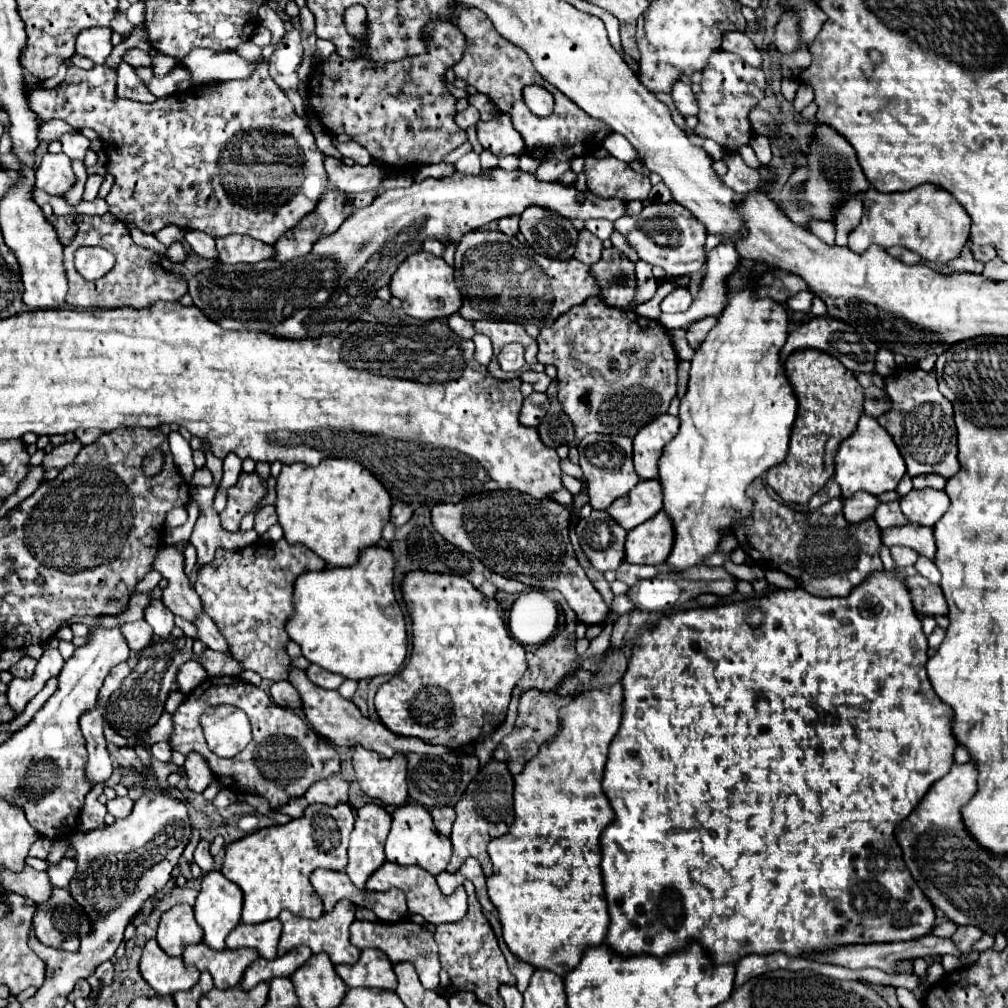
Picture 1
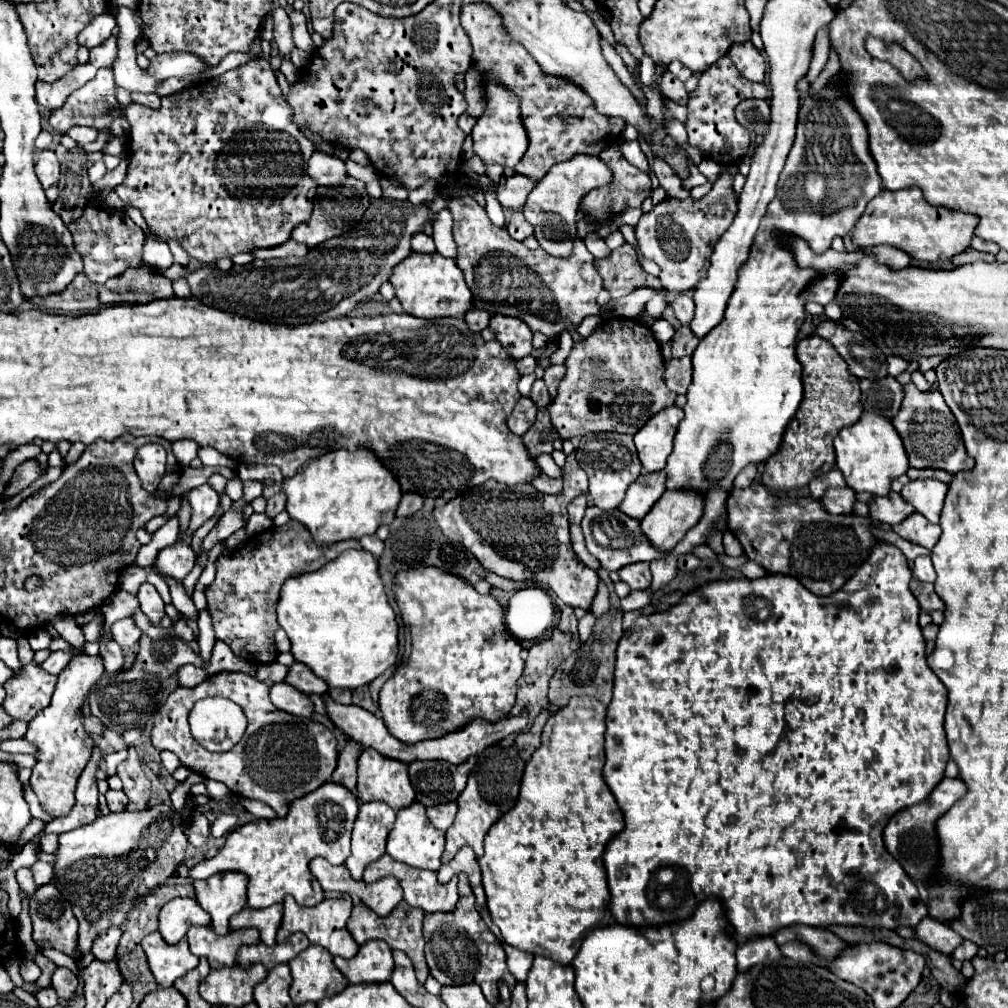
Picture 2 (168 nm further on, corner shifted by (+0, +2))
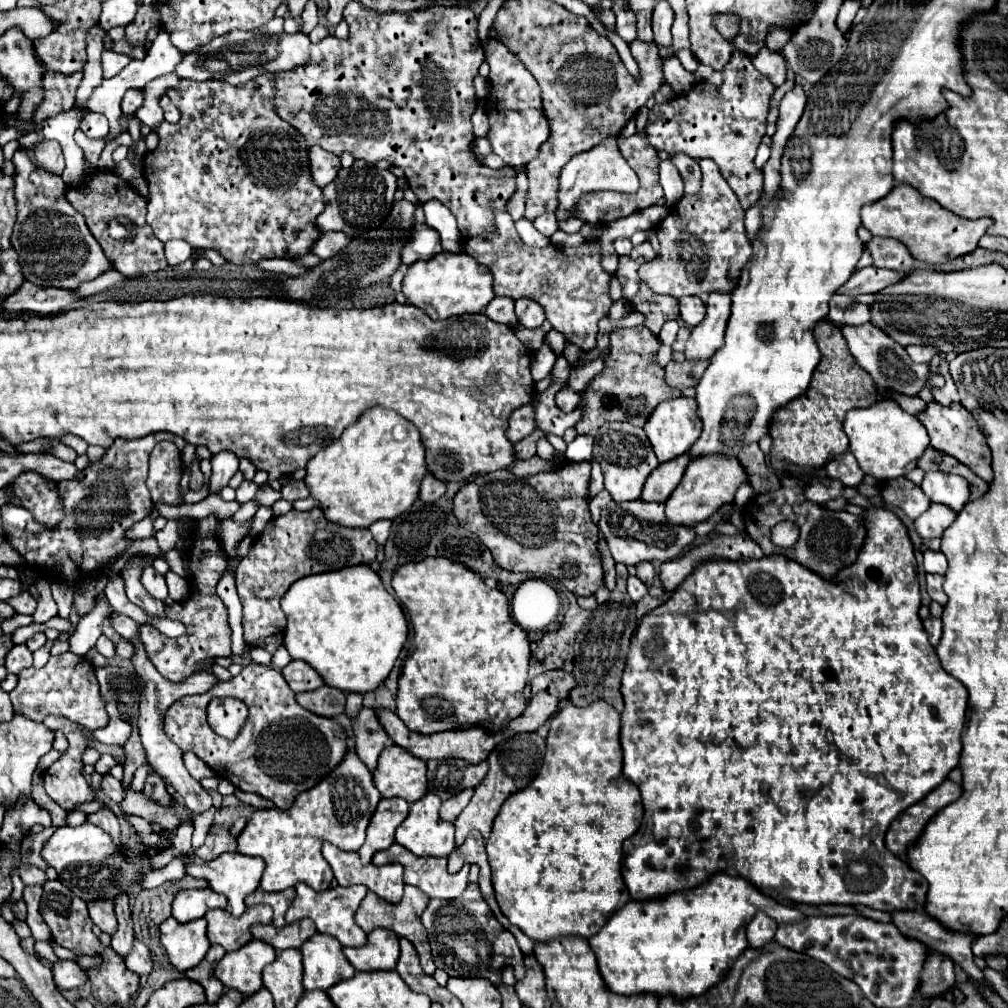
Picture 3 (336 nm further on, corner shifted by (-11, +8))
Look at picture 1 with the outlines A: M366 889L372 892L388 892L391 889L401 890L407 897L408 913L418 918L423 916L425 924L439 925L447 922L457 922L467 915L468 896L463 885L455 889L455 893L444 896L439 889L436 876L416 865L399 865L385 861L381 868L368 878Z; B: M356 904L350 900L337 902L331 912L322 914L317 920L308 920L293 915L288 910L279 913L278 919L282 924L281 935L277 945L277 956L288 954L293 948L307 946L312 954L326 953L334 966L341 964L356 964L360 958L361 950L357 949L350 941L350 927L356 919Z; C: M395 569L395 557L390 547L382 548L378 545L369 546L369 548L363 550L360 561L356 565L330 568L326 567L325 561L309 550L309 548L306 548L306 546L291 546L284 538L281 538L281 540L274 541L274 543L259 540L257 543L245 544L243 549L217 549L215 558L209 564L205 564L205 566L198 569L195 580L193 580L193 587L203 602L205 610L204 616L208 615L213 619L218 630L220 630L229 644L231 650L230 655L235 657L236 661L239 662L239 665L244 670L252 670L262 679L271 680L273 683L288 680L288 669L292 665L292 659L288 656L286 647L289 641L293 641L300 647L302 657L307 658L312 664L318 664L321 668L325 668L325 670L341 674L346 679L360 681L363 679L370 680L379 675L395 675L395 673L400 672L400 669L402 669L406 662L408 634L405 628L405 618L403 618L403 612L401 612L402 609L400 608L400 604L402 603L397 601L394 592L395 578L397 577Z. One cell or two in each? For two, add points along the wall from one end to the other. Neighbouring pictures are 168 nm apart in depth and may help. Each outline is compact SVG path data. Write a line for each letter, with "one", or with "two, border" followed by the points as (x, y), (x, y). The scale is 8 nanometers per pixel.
A: one
B: one
C: two, border (326, 567), (305, 571), (294, 581), (294, 611), (285, 623), (291, 640)

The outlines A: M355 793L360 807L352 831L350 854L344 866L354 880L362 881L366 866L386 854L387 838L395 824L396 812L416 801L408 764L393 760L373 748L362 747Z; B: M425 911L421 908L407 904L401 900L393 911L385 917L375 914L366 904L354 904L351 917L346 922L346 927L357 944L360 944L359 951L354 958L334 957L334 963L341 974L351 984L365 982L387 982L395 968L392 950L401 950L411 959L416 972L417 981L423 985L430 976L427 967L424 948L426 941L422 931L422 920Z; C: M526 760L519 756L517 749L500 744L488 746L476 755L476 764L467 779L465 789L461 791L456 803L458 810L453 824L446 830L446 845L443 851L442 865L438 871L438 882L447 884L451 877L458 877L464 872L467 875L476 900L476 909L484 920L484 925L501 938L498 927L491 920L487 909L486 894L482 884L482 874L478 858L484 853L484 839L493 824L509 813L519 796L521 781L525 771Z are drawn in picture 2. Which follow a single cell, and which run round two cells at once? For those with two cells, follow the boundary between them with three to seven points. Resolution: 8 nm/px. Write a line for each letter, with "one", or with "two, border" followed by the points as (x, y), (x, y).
A: two, border (360, 803), (382, 801), (395, 813)
B: two, border (360, 945), (368, 939), (380, 938), (392, 949)
C: two, border (477, 859), (473, 850), (468, 845), (463, 845), (450, 860), (442, 863)

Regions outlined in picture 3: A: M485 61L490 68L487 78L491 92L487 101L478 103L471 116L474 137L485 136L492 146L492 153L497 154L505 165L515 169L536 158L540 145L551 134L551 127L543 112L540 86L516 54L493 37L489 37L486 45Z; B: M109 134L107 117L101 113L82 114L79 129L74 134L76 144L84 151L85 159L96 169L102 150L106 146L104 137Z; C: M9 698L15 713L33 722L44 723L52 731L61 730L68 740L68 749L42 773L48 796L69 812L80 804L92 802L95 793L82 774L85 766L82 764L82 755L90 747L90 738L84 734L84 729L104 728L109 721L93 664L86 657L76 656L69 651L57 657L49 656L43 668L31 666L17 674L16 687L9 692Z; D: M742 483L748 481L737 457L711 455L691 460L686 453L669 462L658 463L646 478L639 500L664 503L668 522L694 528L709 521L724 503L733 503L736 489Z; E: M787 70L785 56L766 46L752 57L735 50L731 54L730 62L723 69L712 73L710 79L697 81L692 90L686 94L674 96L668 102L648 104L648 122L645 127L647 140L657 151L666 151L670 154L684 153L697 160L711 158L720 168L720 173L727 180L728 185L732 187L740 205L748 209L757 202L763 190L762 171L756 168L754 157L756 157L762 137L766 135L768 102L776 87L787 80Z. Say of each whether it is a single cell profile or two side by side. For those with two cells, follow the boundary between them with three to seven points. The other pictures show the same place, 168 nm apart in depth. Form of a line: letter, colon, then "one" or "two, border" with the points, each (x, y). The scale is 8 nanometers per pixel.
A: two, border (483, 103), (488, 119), (486, 136)
B: two, border (79, 128), (88, 137), (103, 139)
C: two, border (43, 722), (42, 720), (48, 714), (63, 715), (83, 729)
D: two, border (691, 461), (687, 464), (681, 479), (664, 503)
E: two, border (751, 57), (751, 63), (776, 86)

